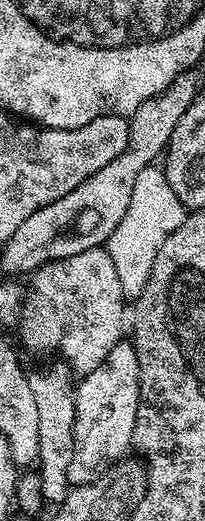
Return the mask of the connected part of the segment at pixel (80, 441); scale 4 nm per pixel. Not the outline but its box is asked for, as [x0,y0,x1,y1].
[68,339,140,486]

